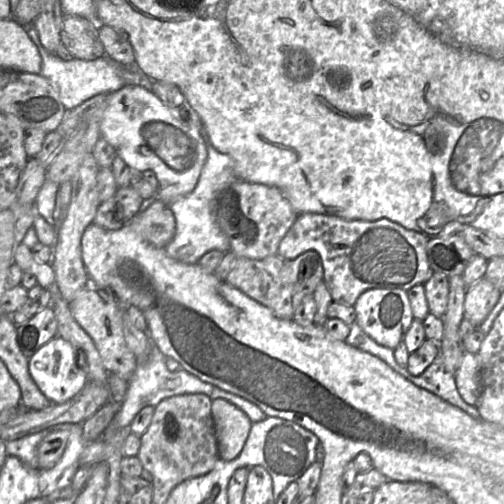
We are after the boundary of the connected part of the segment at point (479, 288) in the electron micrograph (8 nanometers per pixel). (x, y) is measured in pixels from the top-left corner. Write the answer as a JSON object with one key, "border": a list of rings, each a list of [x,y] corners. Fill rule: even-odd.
{"border":[[[486,277],[467,288],[464,300],[464,318],[476,328],[487,318],[497,304],[501,291]]]}

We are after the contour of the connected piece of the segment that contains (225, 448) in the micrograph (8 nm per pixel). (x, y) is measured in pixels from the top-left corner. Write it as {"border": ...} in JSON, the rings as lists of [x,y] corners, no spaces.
{"border":[[[214,399],[211,413],[218,441],[219,459],[235,459],[242,451],[252,421],[241,409],[225,399]]]}

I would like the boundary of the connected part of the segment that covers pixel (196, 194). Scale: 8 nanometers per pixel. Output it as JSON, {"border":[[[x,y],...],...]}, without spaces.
{"border":[[[207,138],[206,150],[207,157],[194,190],[168,204],[175,217],[176,231],[165,251],[169,257],[185,264],[198,264],[199,259],[210,250],[220,250],[223,253],[230,251],[229,240],[212,213],[212,200],[220,190],[241,179],[237,179],[234,173],[233,159],[214,148]]]}

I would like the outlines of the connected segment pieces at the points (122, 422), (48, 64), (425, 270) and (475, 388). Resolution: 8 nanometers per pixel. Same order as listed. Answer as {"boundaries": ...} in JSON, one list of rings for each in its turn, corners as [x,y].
{"boundaries":[[[[150,343],[150,352],[147,359],[137,364],[134,373],[129,379],[128,390],[119,411],[97,440],[102,440],[105,446],[116,446],[122,452],[124,441],[131,433],[129,426],[142,408],[146,406],[155,407],[165,398],[183,394],[205,394],[211,398],[214,392],[212,384],[202,381],[183,369],[172,372],[168,370],[165,361],[166,356],[156,345]]],[[[25,26],[27,33],[34,37],[39,50],[42,67],[40,75],[45,77],[56,89],[59,99],[66,111],[72,110],[86,100],[98,94],[109,94],[121,89],[125,83],[118,73],[119,64],[108,57],[102,56],[95,60],[81,60],[73,58],[63,61],[56,54],[49,53],[41,44],[38,32],[31,26]]],[[[308,212],[298,214],[294,224],[281,240],[277,255],[294,259],[309,250],[317,252],[322,260],[323,282],[327,285],[333,301],[353,306],[366,290],[398,288],[408,291],[413,286],[428,281],[434,273],[426,251],[428,240],[425,235],[385,218],[376,221],[347,220],[338,216]]],[[[465,352],[460,367],[454,374],[457,389],[463,400],[476,406],[481,392],[479,361],[476,354]]]]}

